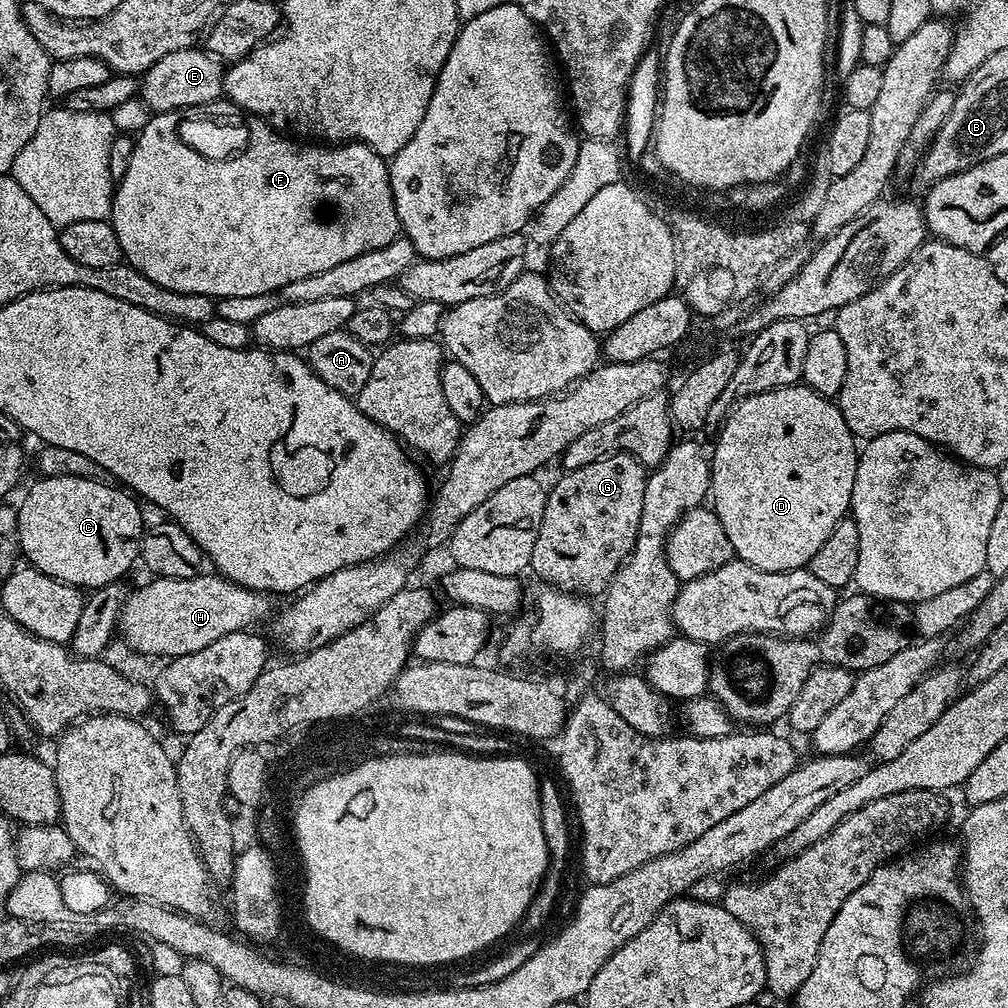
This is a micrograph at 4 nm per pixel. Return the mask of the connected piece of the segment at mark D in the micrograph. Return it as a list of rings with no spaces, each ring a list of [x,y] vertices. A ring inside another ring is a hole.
[[[803,382],[766,390],[737,402],[720,425],[718,435],[720,437],[716,440],[716,449],[710,452],[710,504],[716,517],[722,522],[722,530],[726,530],[726,538],[730,538],[733,553],[750,566],[767,572],[789,572],[795,568],[807,568],[810,558],[818,554],[818,546],[822,546],[822,542],[830,538],[830,530],[834,530],[834,526],[838,526],[838,522],[849,515],[852,506],[858,444],[846,426],[846,418],[842,418],[839,403],[818,394]]]

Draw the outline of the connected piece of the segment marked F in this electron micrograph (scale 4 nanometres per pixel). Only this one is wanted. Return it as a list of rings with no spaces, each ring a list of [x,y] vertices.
[[[158,112],[149,115],[148,125],[135,137],[134,154],[130,154],[130,166],[126,166],[126,174],[115,185],[112,194],[112,214],[110,223],[114,234],[118,234],[120,255],[132,267],[137,268],[150,282],[158,282],[166,290],[174,290],[182,294],[202,294],[219,298],[245,294],[279,293],[290,282],[298,278],[307,278],[310,274],[318,274],[322,270],[331,270],[338,262],[346,262],[346,258],[358,258],[358,254],[366,254],[370,250],[378,250],[401,235],[400,219],[394,206],[392,187],[390,186],[390,164],[385,157],[379,156],[370,146],[359,142],[344,142],[339,146],[325,146],[320,142],[301,142],[289,138],[276,129],[271,128],[265,120],[255,118],[247,121],[248,144],[234,156],[226,160],[211,160],[203,157],[180,141],[177,128],[181,117],[174,112]]]

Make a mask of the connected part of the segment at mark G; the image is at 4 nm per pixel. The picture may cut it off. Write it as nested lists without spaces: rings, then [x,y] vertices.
[[[616,452],[613,456],[603,456],[598,462],[590,462],[590,466],[564,472],[561,477],[553,488],[547,489],[548,501],[538,538],[534,542],[530,572],[544,580],[540,582],[545,585],[579,593],[585,598],[599,597],[607,593],[608,584],[632,552],[638,538],[638,526],[642,522],[642,498],[646,494],[648,481],[646,469],[630,454]]]

